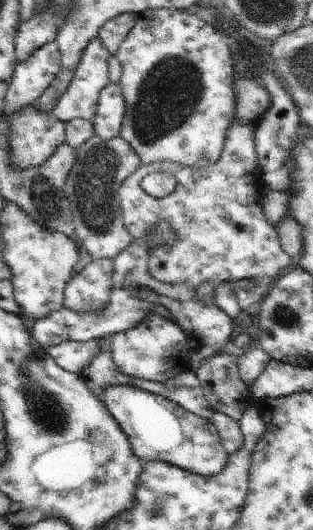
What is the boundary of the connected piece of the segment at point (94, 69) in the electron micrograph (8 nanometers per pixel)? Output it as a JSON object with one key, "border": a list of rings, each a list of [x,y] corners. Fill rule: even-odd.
{"border":[[[99,36],[94,37],[87,44],[87,47],[82,51],[80,62],[76,65],[71,83],[52,110],[52,114],[55,117],[58,117],[65,124],[72,119],[92,120],[94,118],[100,91],[109,83],[108,59],[110,56],[109,50],[104,46]]]}

